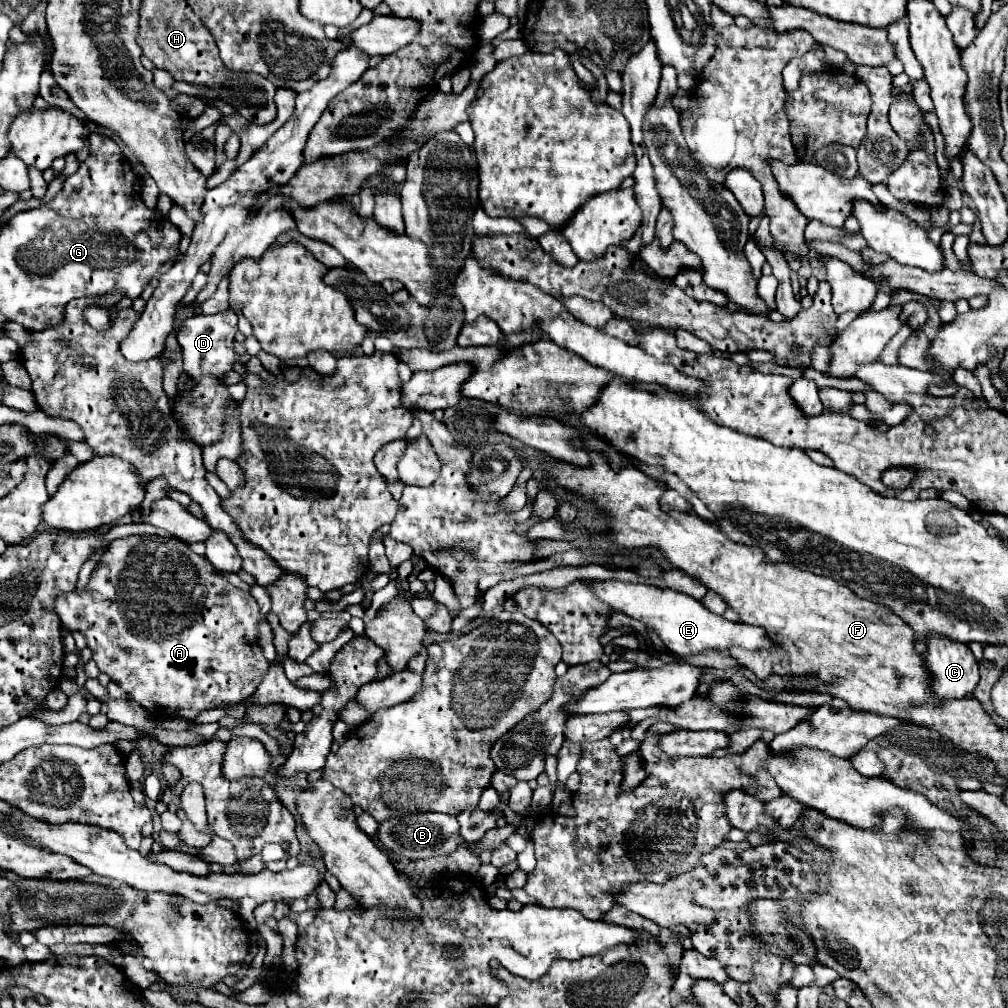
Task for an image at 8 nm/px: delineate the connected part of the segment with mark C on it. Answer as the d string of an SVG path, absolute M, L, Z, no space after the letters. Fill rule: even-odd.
M931 631L925 637L925 647L927 647L927 665L933 671L933 691L939 697L961 699L965 697L965 693L973 693L979 681L979 667L977 667L977 659L973 657L971 649L965 643L953 641L945 635Z

